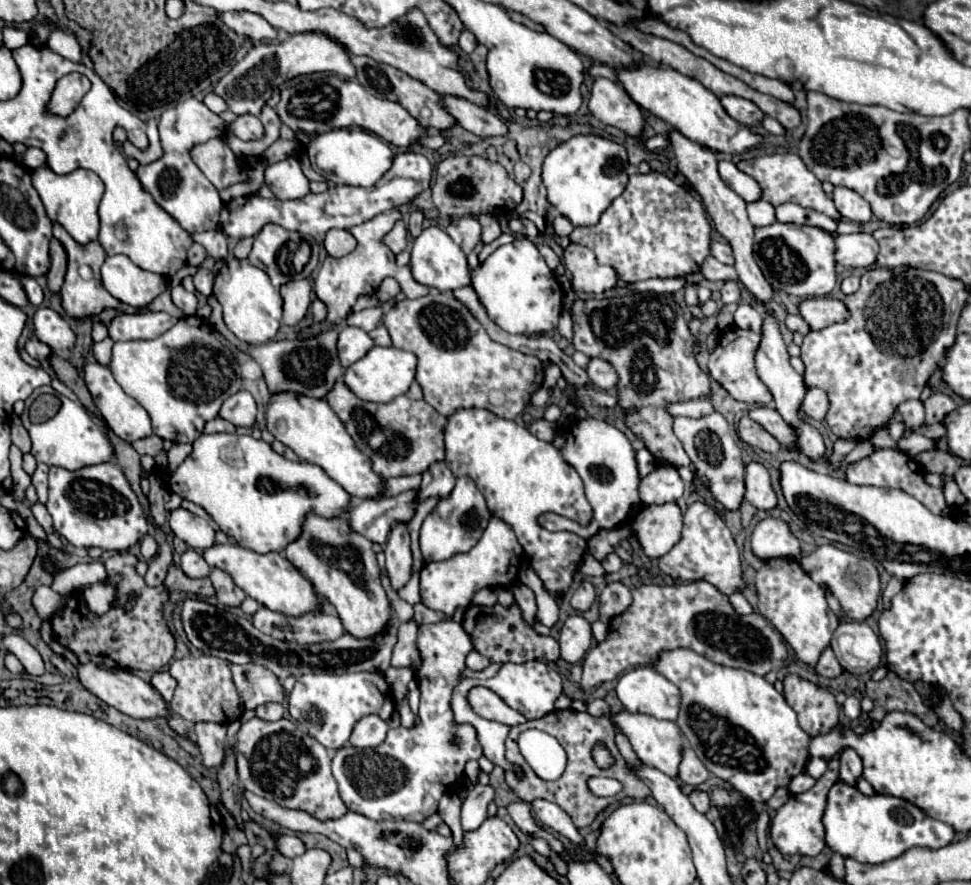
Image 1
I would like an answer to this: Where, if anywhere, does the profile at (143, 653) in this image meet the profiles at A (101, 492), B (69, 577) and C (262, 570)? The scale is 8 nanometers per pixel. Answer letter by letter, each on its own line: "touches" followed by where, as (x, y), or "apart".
A: touches (118, 551)
B: touches (105, 568)
C: apart

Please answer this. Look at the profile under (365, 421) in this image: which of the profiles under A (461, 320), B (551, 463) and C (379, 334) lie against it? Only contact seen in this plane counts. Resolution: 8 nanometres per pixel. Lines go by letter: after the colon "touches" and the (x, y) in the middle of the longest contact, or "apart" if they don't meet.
A: touches (435, 409)
B: touches (443, 439)
C: apart

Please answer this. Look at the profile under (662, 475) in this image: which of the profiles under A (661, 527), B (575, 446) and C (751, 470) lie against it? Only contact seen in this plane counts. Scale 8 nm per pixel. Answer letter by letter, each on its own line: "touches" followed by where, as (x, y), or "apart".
A: touches (659, 504)
B: touches (639, 492)
C: apart

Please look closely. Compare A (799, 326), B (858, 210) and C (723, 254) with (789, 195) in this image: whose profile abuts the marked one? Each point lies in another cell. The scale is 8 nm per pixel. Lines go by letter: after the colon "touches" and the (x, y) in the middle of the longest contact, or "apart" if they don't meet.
A: apart
B: touches (836, 208)
C: apart

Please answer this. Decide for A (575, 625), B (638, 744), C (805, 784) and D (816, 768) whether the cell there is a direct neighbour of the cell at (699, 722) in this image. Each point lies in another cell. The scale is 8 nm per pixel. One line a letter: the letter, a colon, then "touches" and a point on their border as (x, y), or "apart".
A: apart
B: touches (683, 746)
C: touches (794, 777)
D: touches (806, 763)

